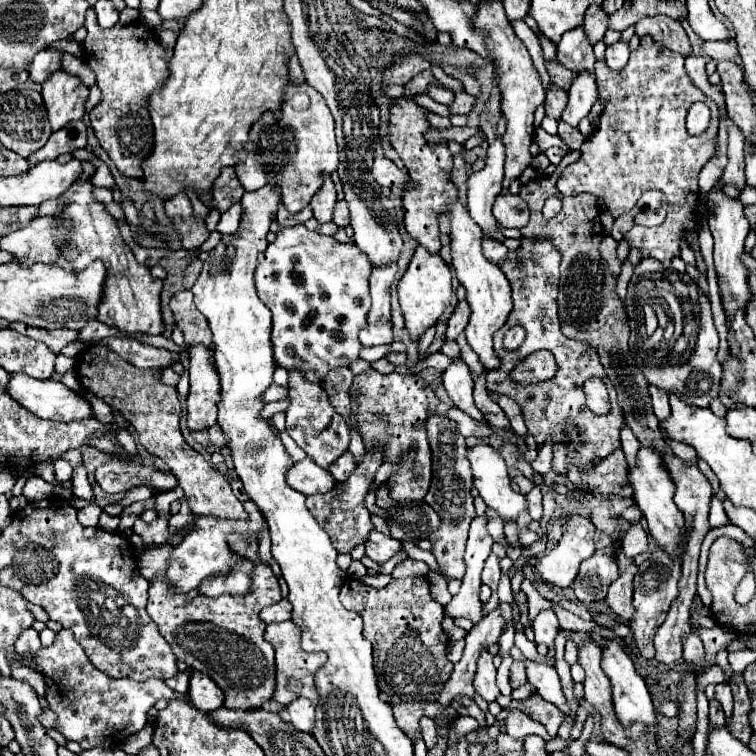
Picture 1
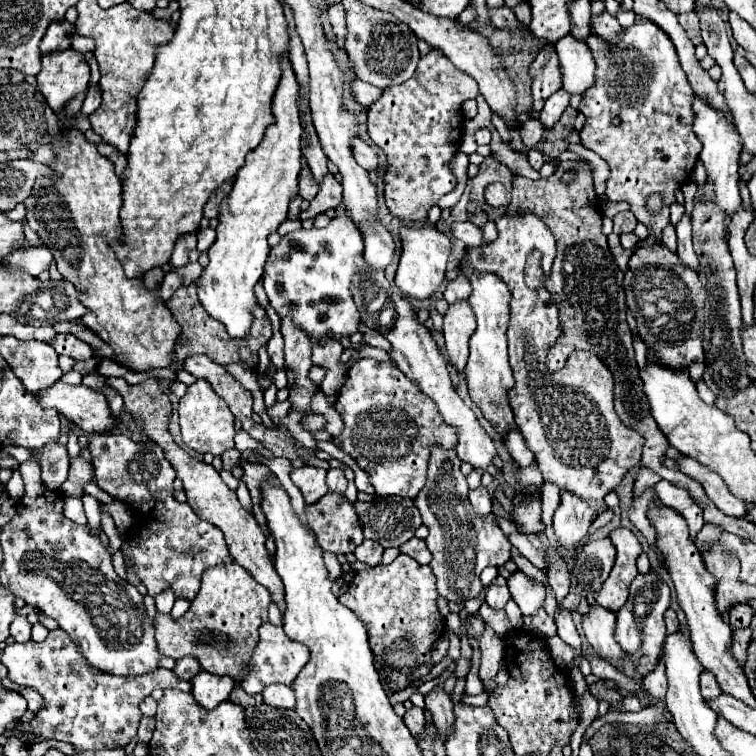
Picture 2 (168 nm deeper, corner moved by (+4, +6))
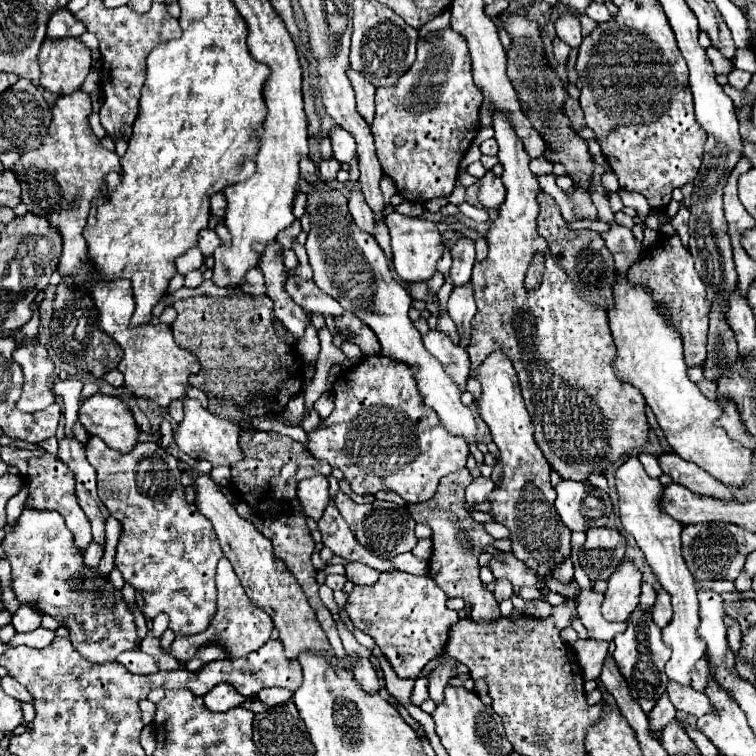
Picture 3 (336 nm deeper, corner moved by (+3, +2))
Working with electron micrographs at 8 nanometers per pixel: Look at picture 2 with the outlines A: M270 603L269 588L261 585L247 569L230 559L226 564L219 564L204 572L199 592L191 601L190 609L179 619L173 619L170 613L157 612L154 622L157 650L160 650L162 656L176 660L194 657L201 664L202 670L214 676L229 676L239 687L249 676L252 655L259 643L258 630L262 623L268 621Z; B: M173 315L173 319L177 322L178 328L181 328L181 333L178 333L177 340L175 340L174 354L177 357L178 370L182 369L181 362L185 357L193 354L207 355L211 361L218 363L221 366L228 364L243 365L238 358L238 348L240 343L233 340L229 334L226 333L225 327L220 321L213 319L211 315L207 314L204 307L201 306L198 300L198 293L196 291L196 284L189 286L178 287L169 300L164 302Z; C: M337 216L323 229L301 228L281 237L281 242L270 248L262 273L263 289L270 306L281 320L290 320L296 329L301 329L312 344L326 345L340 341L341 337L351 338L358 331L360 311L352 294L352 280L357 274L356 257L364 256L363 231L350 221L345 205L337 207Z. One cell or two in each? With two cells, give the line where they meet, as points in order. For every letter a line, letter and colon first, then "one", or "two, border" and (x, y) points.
A: one
B: one
C: one

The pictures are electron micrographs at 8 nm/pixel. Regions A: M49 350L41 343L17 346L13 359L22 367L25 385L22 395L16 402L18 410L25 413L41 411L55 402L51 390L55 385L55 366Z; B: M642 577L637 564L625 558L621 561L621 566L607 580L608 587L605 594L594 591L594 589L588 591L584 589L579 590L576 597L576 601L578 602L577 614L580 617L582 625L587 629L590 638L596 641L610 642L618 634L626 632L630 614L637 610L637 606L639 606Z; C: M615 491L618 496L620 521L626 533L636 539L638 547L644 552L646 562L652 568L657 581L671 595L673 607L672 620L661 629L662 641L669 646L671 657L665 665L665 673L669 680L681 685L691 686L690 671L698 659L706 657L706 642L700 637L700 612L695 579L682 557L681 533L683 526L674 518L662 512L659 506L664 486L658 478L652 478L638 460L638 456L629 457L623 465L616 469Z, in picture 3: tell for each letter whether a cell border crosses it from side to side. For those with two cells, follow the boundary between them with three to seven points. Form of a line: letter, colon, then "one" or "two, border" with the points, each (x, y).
A: one
B: two, border (604, 594), (600, 605), (601, 614), (610, 621), (626, 622)
C: one

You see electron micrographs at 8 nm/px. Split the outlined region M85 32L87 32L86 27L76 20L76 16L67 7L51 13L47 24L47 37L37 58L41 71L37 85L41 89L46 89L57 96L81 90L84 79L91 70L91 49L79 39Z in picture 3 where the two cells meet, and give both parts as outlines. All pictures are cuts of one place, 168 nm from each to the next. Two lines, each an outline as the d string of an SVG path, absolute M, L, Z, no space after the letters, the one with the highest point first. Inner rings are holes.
M67 7L51 13L47 24L47 36L50 39L63 39L64 37L81 37L87 32L82 22L76 20Z
M76 37L43 41L38 53L41 77L38 86L55 95L79 91L91 70L91 49Z

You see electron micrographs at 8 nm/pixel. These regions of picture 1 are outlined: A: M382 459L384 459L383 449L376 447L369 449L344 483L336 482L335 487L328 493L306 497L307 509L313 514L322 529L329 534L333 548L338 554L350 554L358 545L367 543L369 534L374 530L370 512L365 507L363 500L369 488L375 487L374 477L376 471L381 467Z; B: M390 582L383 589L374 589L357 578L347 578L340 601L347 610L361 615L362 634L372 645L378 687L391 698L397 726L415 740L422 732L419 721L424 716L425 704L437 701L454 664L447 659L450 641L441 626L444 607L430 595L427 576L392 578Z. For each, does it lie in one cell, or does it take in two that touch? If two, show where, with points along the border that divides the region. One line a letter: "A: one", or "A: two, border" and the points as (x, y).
A: one
B: one

